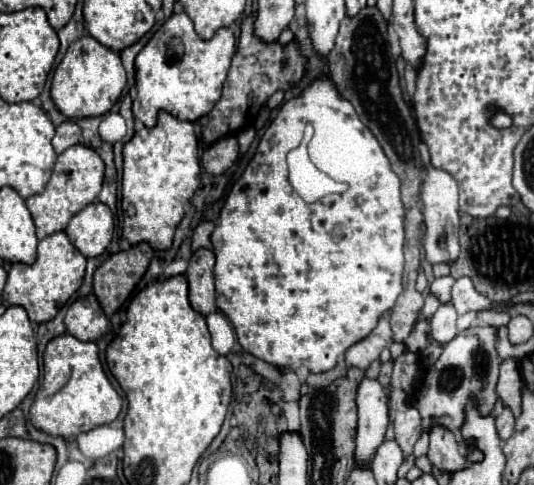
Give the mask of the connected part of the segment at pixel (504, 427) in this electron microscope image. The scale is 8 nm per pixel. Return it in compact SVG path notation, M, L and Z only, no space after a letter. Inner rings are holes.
M503 407L503 411L497 415L497 431L503 441L507 441L513 435L513 425L515 425L515 417L513 417L511 409Z

